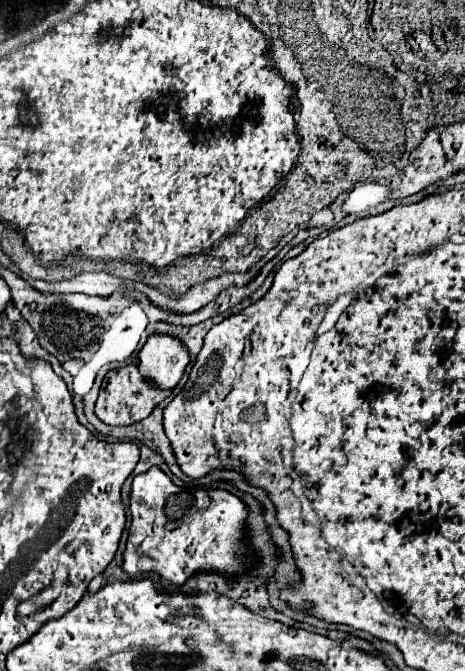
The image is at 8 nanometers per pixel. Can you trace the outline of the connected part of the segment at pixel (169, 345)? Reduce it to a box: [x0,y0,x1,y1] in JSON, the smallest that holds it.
[139,333,189,389]

